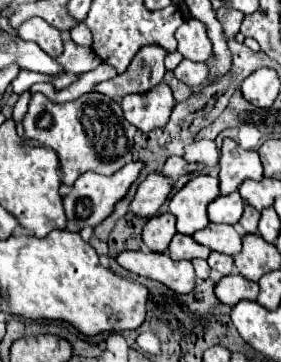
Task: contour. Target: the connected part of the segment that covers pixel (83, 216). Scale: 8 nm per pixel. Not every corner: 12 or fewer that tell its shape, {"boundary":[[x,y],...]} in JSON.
{"boundary":[[130,161],[114,175],[86,171],[64,197],[78,229],[104,221],[142,171]]}

